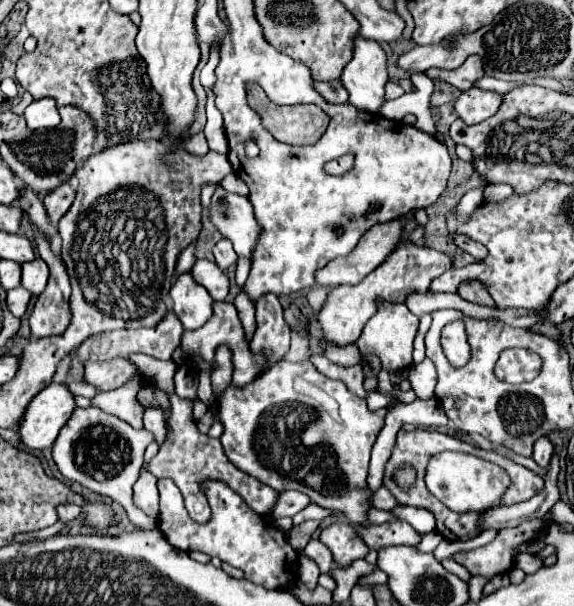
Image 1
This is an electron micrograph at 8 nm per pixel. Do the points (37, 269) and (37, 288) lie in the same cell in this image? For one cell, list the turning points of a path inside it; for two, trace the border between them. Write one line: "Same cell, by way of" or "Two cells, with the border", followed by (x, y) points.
Same cell, by way of (34, 279)

